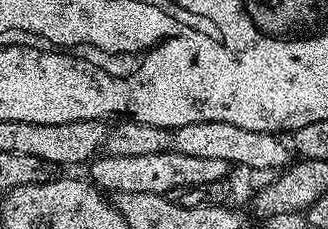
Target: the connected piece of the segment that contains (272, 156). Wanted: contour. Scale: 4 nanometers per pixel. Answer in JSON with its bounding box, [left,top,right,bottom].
[173,122,293,170]

